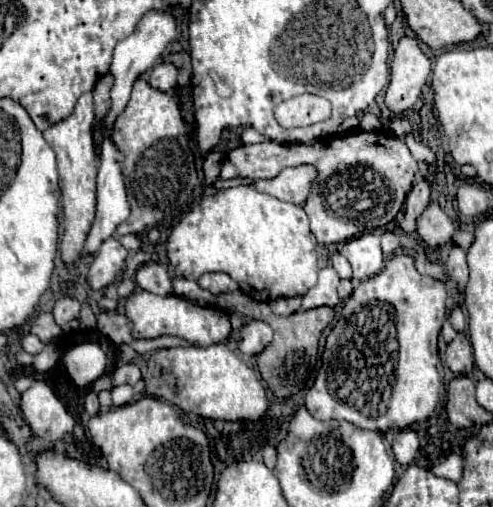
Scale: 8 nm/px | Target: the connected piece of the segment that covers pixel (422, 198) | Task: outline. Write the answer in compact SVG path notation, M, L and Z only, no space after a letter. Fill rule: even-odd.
M426 176L422 180L418 180L418 184L412 186L412 192L406 200L406 216L402 220L402 230L404 232L414 232L416 230L416 218L428 206L430 192L432 192L432 180L426 178Z

